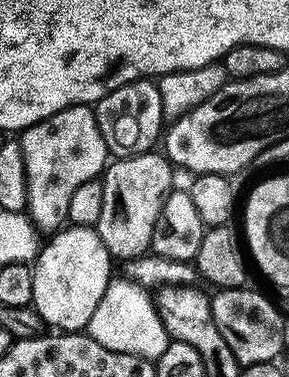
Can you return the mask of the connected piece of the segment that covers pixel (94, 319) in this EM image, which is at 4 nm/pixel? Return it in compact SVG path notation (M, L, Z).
M127 278L109 281L101 302L98 302L94 314L91 315L86 332L99 345L116 353L129 353L151 360L161 356L170 339L149 291Z

